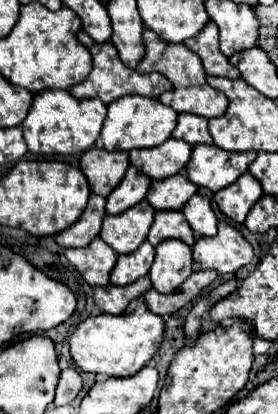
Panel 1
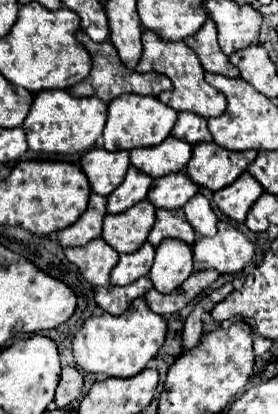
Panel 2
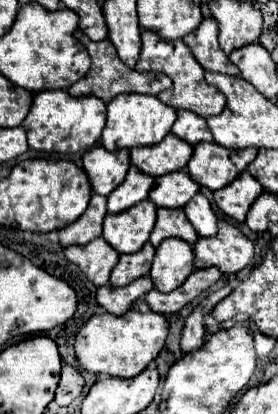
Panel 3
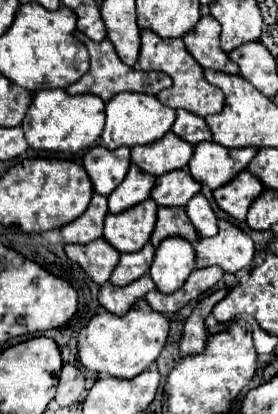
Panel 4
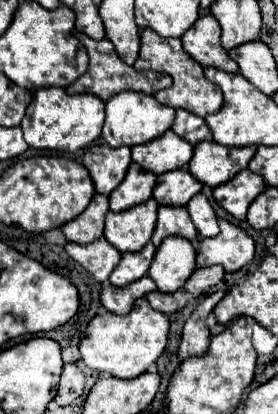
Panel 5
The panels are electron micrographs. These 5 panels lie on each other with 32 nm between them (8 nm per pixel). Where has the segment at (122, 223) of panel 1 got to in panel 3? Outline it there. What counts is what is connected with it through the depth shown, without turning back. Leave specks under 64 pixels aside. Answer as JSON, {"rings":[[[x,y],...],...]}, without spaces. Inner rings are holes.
{"rings":[[[142,200],[120,214],[106,214],[102,236],[120,254],[132,254],[148,242],[154,224],[156,204],[152,204],[152,200]]]}

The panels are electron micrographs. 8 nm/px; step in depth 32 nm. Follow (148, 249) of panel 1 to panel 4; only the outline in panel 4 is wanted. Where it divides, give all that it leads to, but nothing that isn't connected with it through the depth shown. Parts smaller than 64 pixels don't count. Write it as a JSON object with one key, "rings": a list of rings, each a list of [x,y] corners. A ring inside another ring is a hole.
{"rings":[[[150,242],[140,252],[122,254],[118,266],[114,268],[114,272],[110,276],[110,282],[114,286],[126,286],[126,284],[142,278],[144,274],[148,274],[152,258],[154,258],[154,246]]]}

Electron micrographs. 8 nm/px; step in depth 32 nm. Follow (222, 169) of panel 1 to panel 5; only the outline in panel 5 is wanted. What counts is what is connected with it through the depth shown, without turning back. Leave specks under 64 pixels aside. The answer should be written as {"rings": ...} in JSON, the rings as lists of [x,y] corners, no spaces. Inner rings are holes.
{"rings":[[[200,142],[194,146],[188,170],[202,184],[216,188],[248,168],[254,152],[256,148],[224,148],[216,142]]]}

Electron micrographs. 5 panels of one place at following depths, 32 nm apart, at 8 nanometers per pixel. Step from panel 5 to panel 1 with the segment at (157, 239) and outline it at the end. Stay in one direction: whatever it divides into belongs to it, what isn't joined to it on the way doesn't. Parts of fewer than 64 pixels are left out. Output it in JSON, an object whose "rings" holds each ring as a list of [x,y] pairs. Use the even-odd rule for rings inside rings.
{"rings":[[[180,210],[156,212],[154,224],[152,224],[150,234],[148,234],[148,242],[158,246],[162,240],[168,240],[168,238],[182,240],[188,246],[192,246],[196,242],[194,232],[192,232],[192,228],[188,228],[188,222],[184,220],[184,214]]]}

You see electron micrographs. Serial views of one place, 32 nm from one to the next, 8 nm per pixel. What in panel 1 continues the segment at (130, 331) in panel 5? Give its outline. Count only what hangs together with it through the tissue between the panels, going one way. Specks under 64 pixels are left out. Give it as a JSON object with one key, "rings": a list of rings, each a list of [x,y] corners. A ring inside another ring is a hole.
{"rings":[[[142,298],[130,302],[124,314],[88,316],[72,334],[70,354],[82,372],[106,376],[134,376],[156,354],[164,338],[164,320],[150,312]]]}

